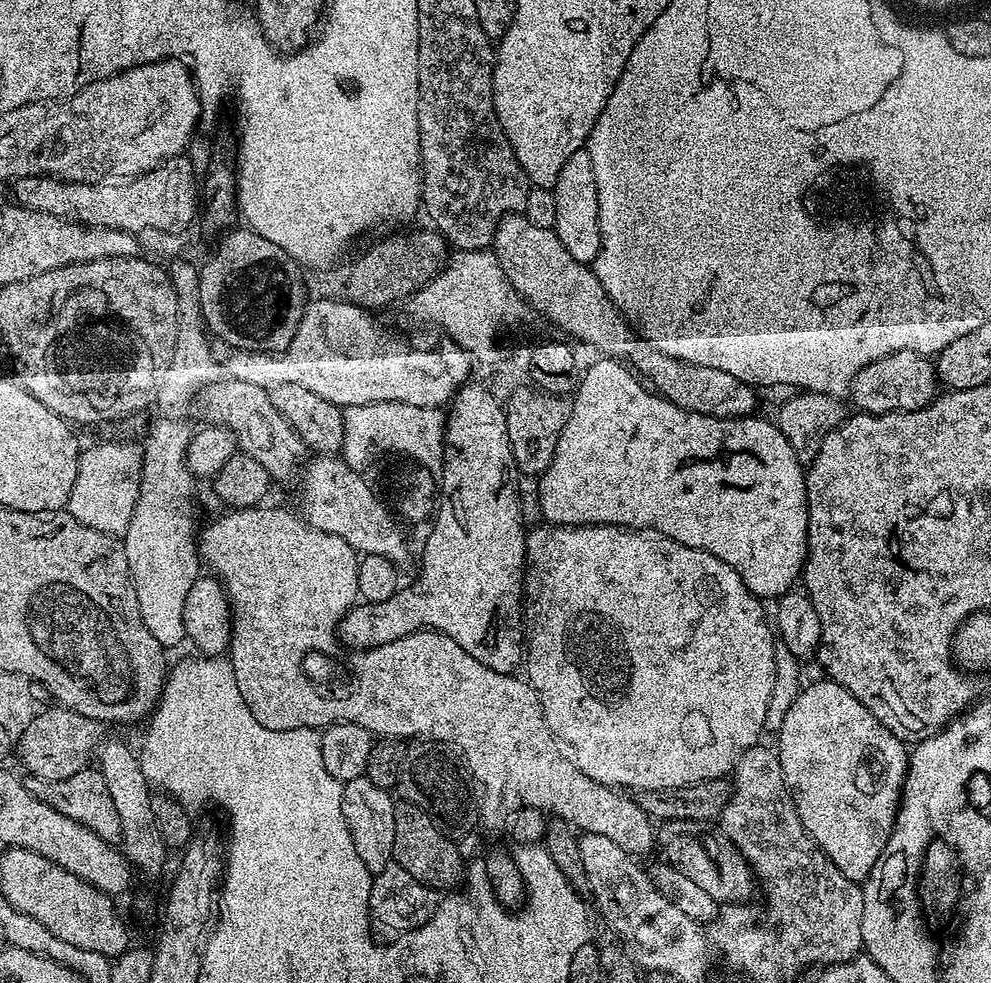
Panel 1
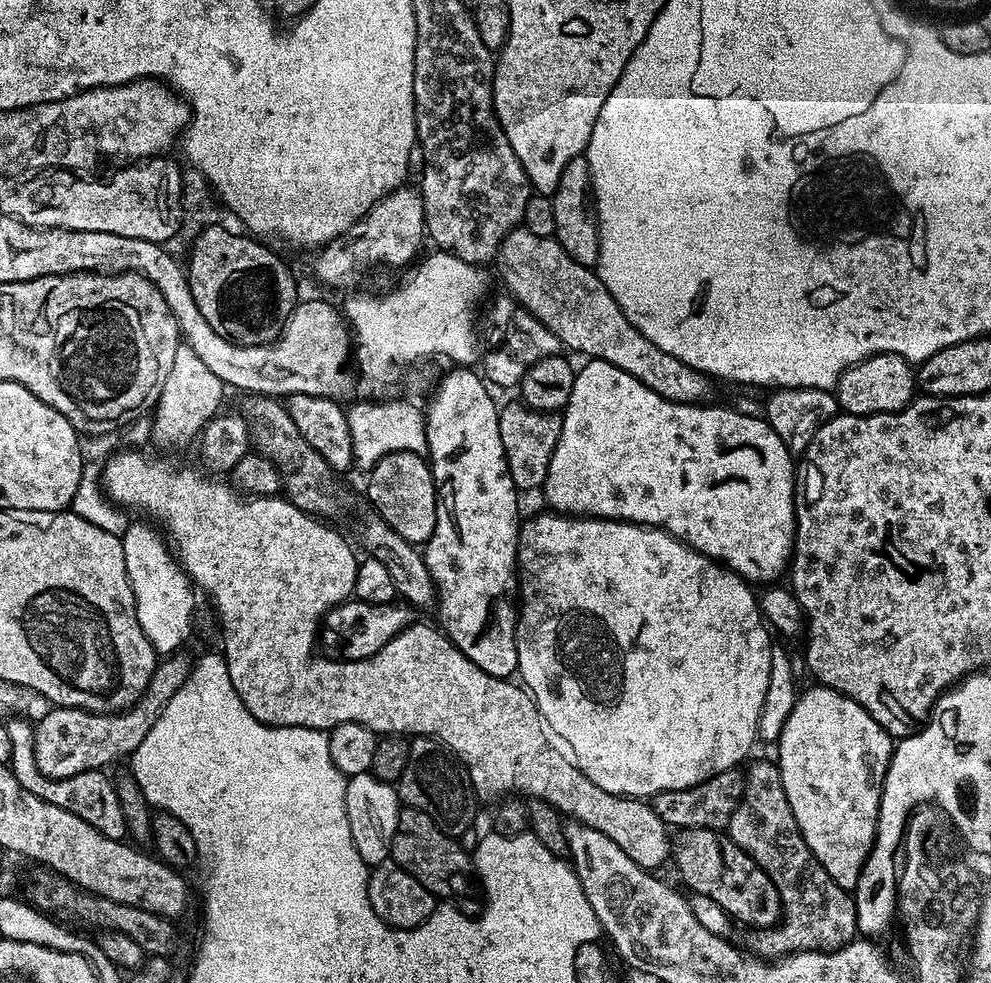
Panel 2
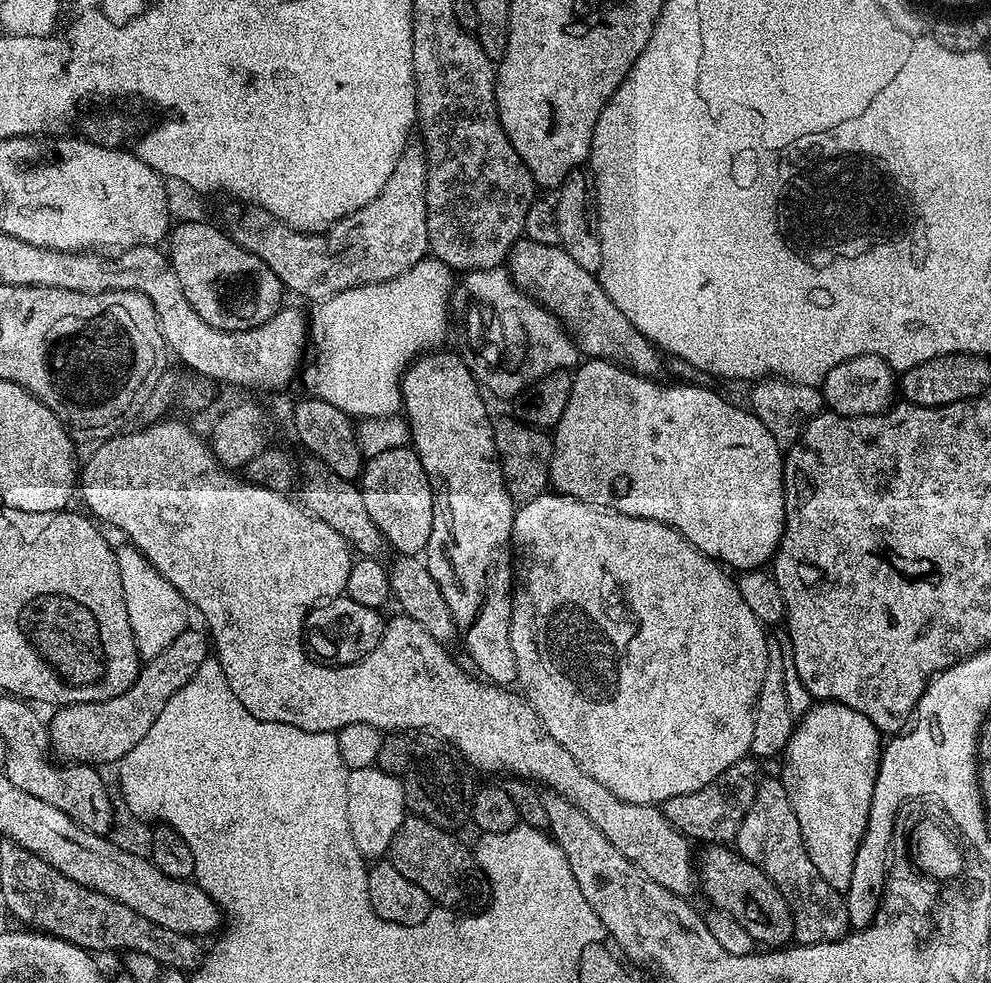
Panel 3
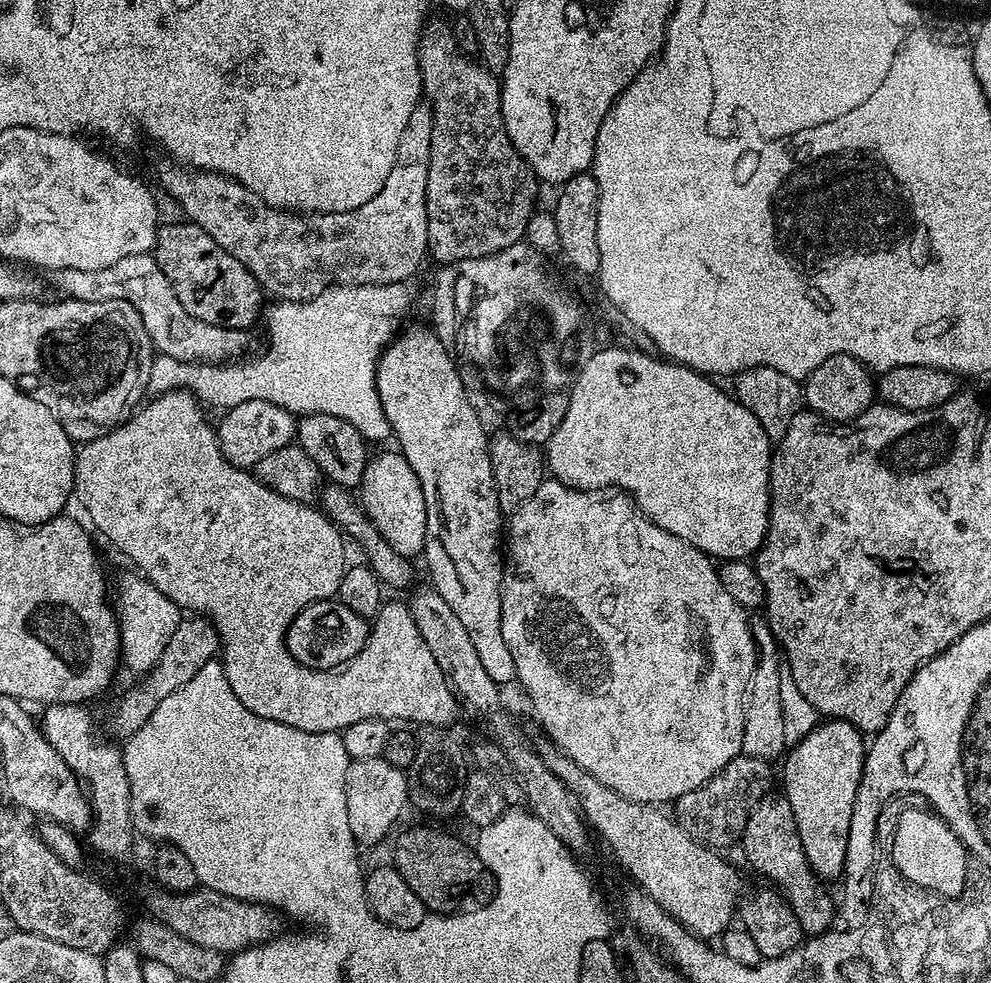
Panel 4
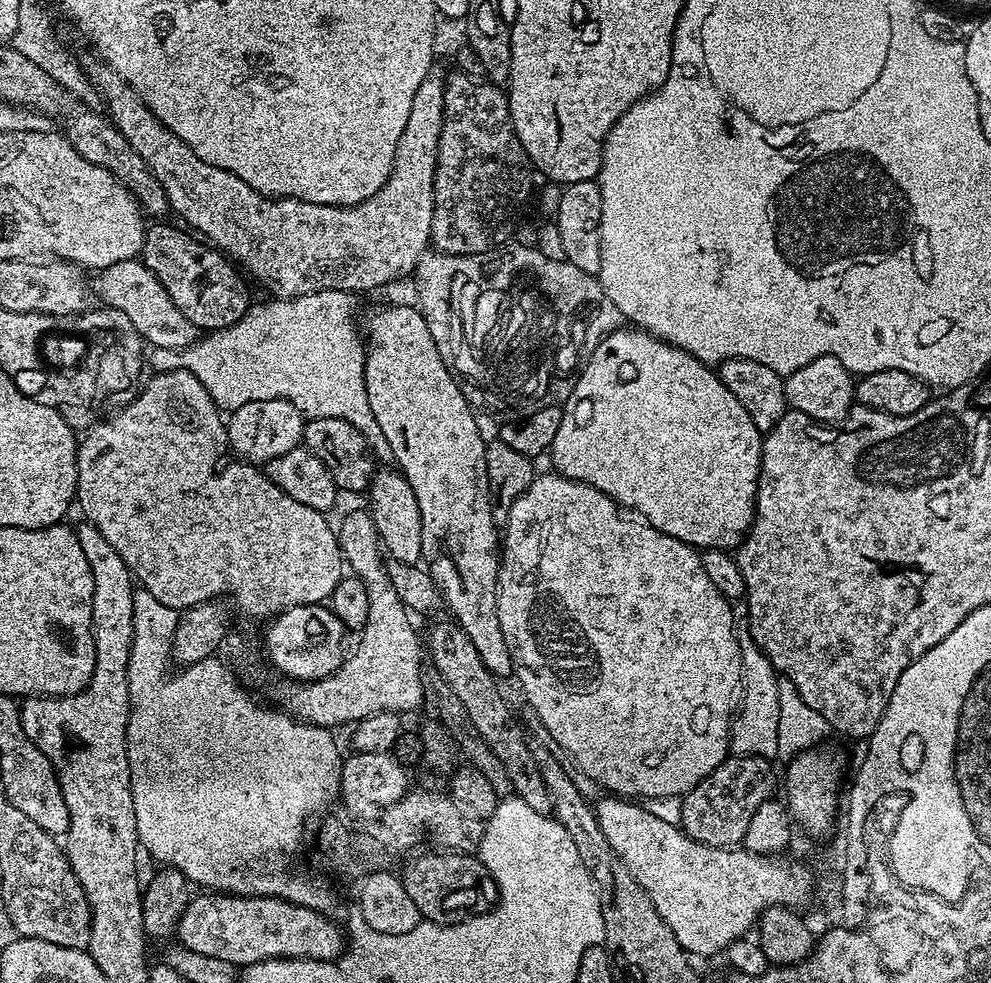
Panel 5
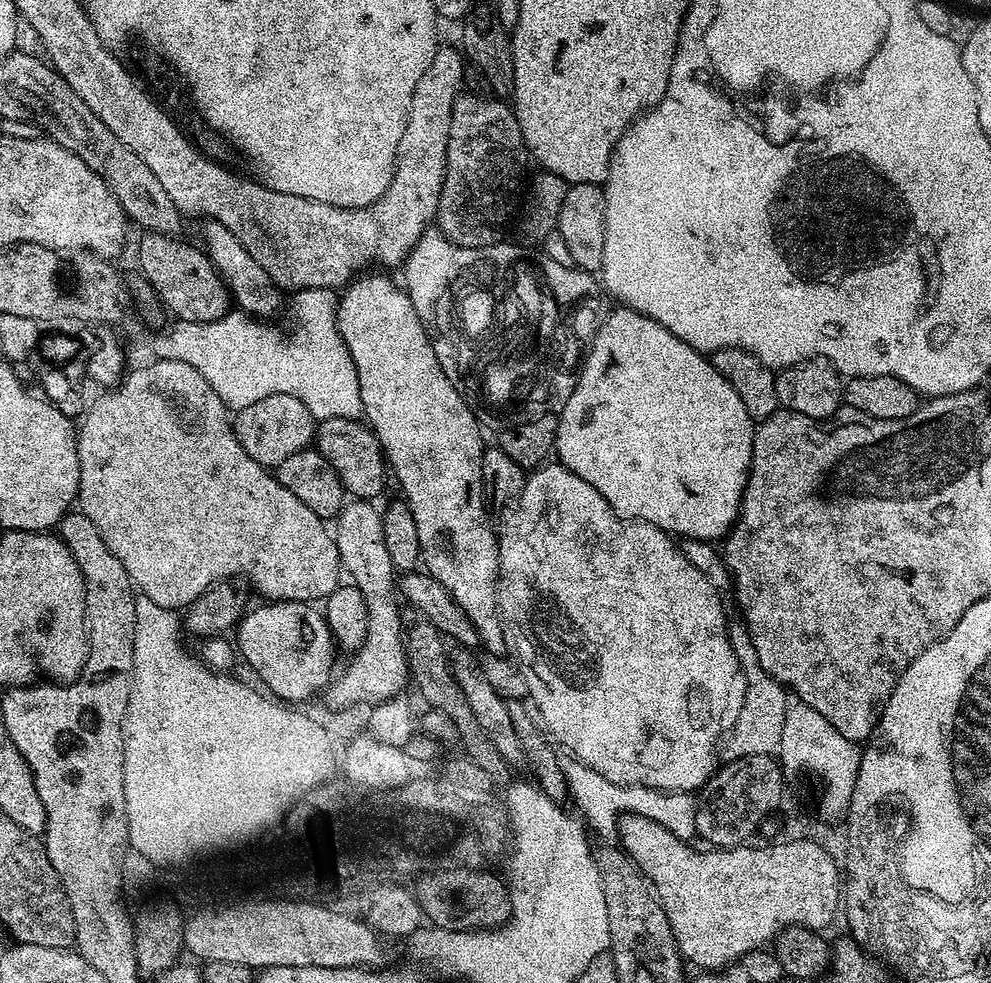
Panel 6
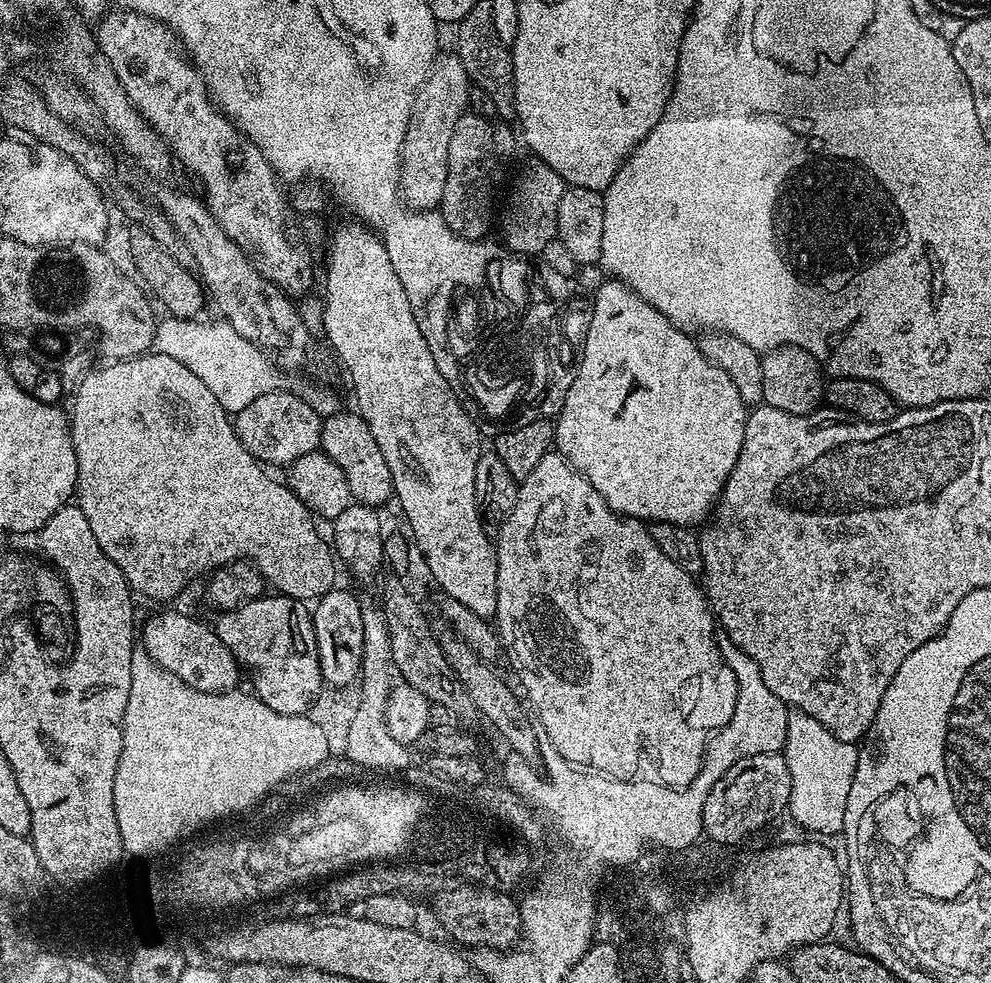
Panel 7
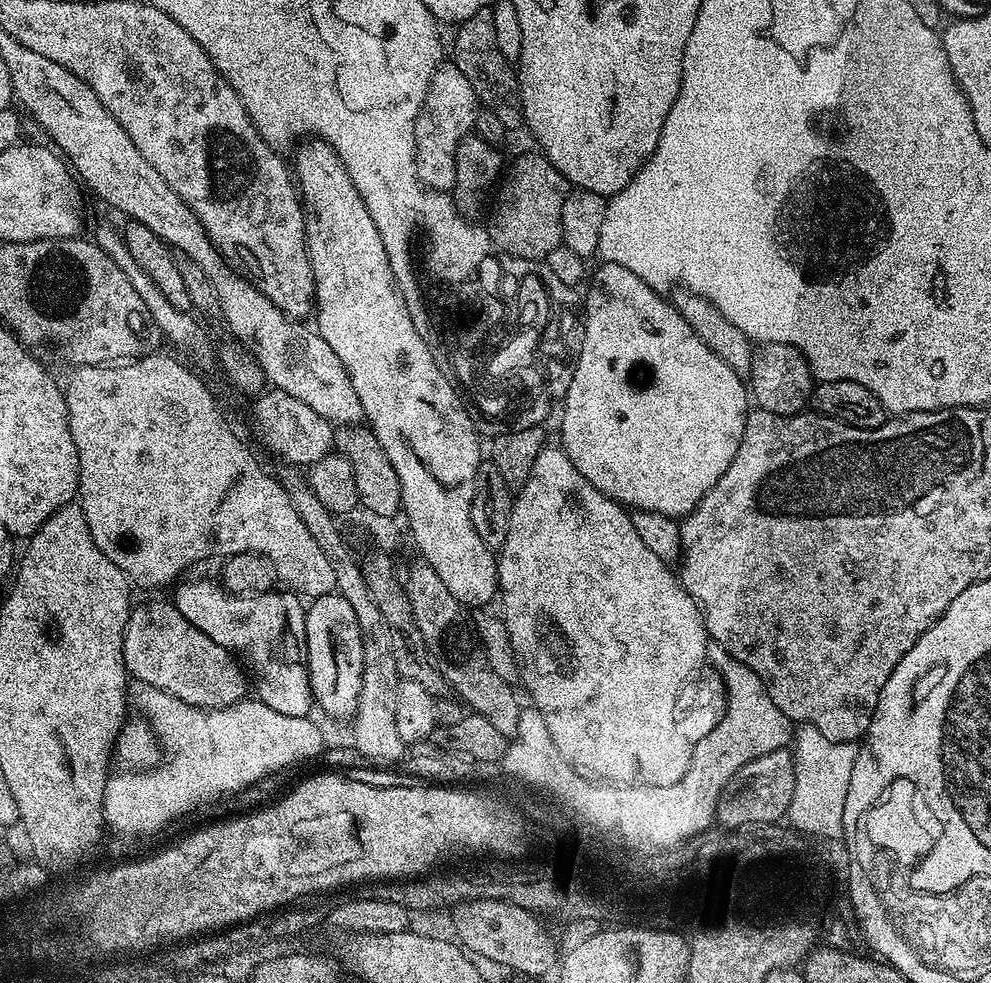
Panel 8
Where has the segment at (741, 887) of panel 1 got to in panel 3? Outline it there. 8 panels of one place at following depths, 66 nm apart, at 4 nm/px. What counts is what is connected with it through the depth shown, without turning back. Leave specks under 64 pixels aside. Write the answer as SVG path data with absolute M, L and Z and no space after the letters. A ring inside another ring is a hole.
M709 844L698 856L698 884L704 887L713 909L738 918L746 934L760 946L784 946L793 939L792 911L770 877L746 857L723 844Z

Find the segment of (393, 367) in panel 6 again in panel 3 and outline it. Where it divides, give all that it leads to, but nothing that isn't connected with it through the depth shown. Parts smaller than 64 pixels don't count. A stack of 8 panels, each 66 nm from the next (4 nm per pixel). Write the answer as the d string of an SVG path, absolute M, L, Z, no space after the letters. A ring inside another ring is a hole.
M433 350L417 356L405 368L399 383L402 412L411 432L410 444L428 472L433 490L433 529L426 549L426 563L434 582L438 582L442 590L442 598L446 598L446 606L450 606L462 640L464 636L464 648L476 663L475 671L485 681L512 686L517 683L514 650L510 647L514 587L512 527L517 505L506 490L496 454L494 420L488 417L488 408L480 397L481 385L473 376L467 359L460 357L459 360L454 353L444 351Z

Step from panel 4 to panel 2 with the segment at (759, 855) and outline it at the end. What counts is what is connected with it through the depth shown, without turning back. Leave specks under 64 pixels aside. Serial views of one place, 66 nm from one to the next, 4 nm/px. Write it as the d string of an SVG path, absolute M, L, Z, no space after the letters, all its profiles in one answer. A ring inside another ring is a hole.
M771 759L768 760L760 760L752 769L747 769L744 800L726 829L734 843L743 852L750 854L754 862L758 862L758 866L772 879L782 905L782 919L775 928L758 928L747 933L747 951L760 958L783 958L794 952L833 952L857 939L855 899L849 889L838 886L838 882L834 882L834 878L822 870L818 858L814 858L810 846L806 846L798 830L798 822L794 822L794 810L790 810L790 802L786 802L786 790L782 790L779 767Z

